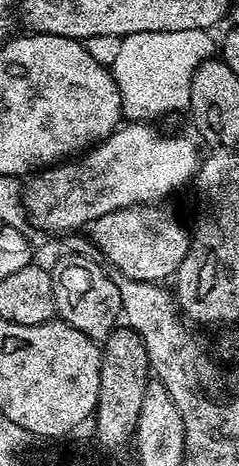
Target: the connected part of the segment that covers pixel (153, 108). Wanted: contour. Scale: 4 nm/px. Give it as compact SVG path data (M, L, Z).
M206 29L171 30L170 32L140 32L121 37L119 55L111 65L115 82L119 86L121 99L121 115L129 122L153 122L156 116L164 112L184 113L189 107L191 98L191 78L195 70L215 52L215 40L212 40Z

